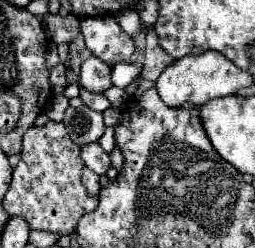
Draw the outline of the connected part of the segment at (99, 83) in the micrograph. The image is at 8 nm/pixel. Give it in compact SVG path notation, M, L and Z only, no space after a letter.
M91 56L87 60L83 60L81 70L79 70L79 86L89 90L89 92L97 92L101 94L103 90L107 90L111 86L111 66L103 64L99 58Z

